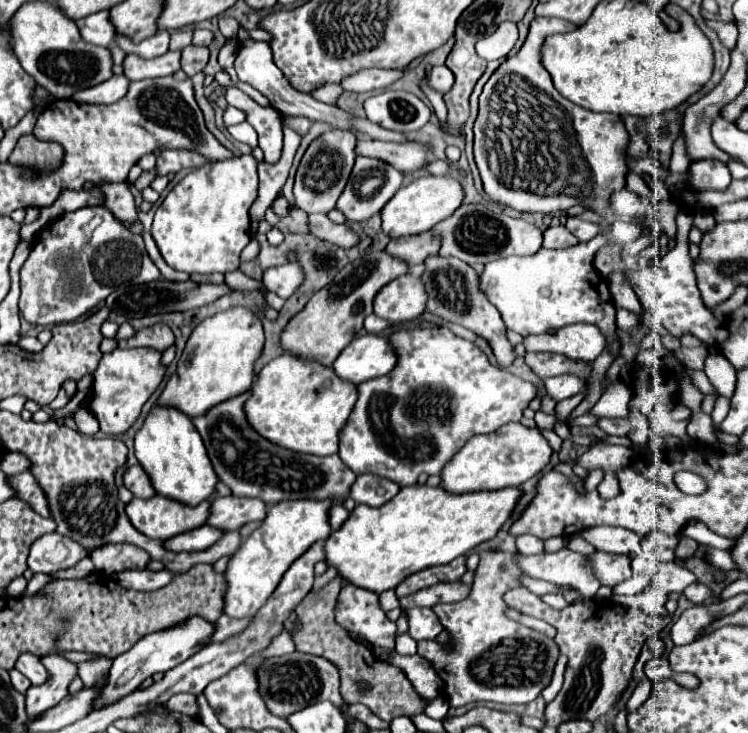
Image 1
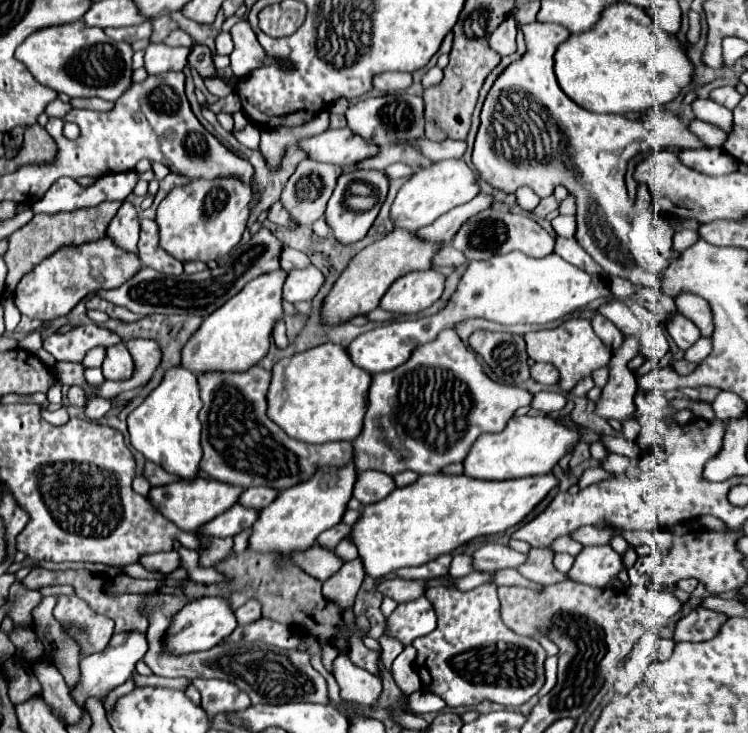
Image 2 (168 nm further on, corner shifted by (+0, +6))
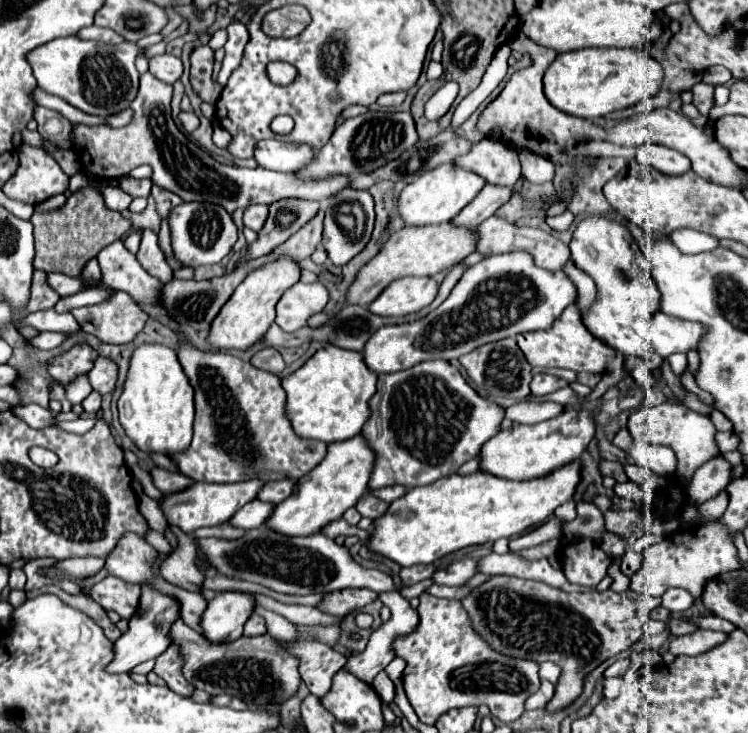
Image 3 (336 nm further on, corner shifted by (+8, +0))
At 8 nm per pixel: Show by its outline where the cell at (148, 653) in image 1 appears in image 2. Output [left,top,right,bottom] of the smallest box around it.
[168,597,238,653]

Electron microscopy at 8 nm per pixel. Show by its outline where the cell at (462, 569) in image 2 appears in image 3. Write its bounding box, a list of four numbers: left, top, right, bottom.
[400,579,434,601]

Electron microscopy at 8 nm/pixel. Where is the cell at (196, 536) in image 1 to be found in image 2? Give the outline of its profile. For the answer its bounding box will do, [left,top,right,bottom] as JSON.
[200,505,258,537]

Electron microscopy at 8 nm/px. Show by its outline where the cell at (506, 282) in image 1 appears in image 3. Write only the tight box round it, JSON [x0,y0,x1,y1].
[362,253,574,375]

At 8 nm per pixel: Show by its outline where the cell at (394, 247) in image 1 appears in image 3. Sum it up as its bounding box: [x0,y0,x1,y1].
[452,185,512,229]

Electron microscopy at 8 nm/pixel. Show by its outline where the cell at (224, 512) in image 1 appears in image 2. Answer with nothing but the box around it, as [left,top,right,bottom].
[240,487,278,509]

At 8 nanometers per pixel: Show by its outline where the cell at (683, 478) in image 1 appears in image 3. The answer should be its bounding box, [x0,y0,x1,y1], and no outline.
[688,455,732,505]

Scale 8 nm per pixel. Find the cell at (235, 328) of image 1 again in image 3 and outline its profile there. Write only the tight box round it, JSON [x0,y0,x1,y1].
[206,257,300,351]

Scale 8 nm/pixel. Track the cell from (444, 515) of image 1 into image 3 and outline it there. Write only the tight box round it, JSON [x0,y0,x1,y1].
[366,461,580,567]

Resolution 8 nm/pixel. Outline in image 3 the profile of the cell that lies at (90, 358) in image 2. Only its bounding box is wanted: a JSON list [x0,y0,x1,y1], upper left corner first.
[52,373,92,403]

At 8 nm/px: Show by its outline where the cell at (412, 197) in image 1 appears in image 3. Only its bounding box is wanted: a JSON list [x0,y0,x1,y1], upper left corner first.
[398,165,486,227]

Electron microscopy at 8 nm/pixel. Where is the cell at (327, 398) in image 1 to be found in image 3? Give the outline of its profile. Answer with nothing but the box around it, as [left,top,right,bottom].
[282,345,376,443]

